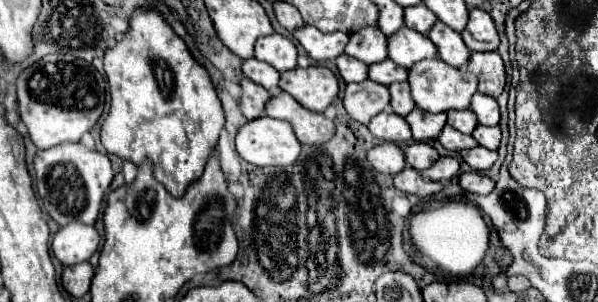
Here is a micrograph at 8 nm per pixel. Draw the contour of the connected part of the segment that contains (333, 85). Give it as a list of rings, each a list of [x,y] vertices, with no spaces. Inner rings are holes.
[[[311,65],[307,69],[295,67],[281,73],[279,87],[289,93],[299,105],[323,113],[337,97],[339,83],[331,69]]]

